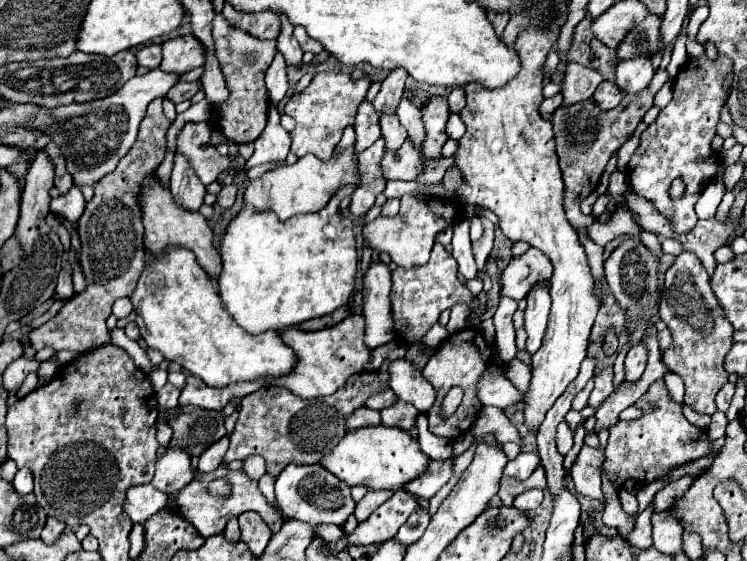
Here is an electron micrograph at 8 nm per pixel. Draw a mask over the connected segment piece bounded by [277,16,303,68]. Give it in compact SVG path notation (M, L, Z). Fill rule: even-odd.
M281 16L281 34L277 38L277 50L283 54L287 66L295 66L301 68L303 66L303 50L297 44L297 40L293 38L293 28L289 26L289 20L285 16Z

